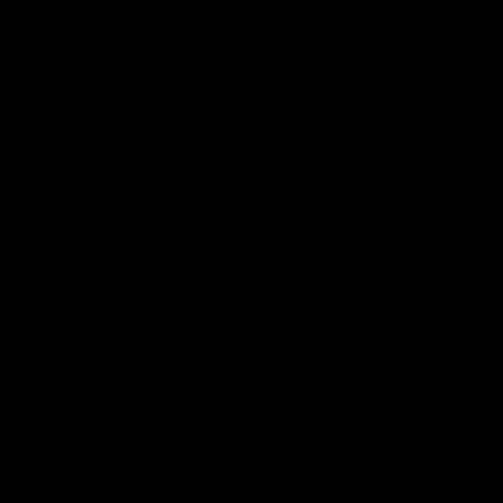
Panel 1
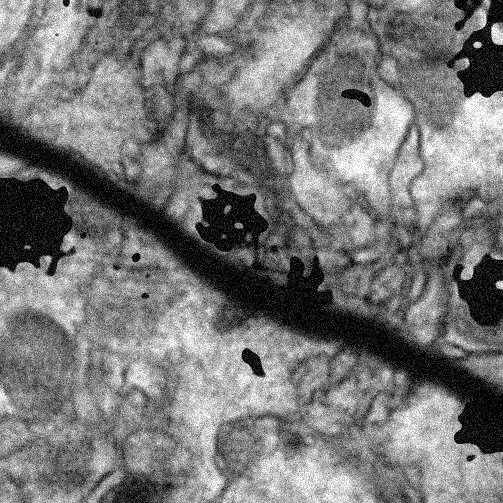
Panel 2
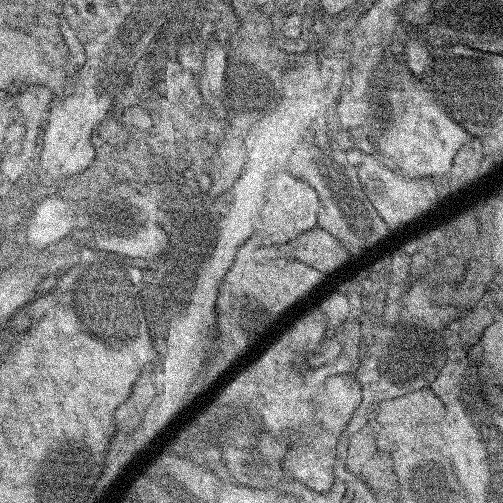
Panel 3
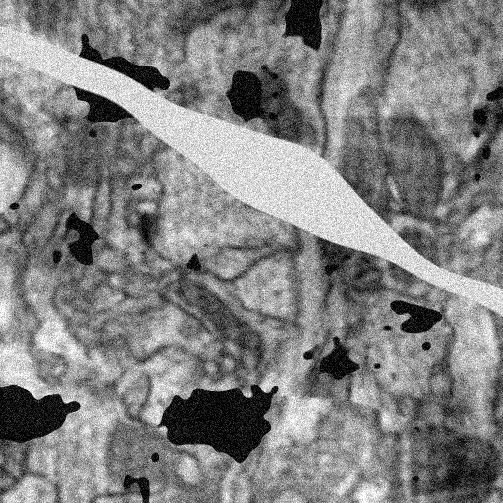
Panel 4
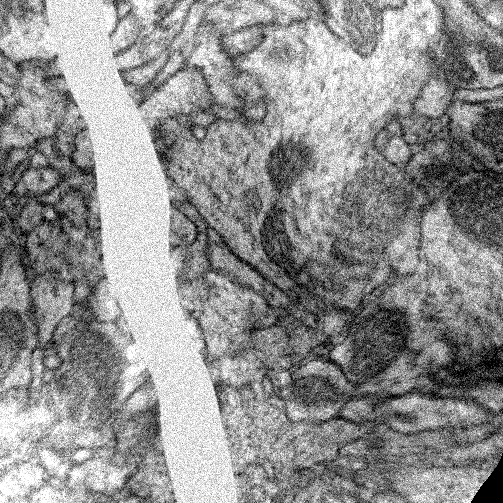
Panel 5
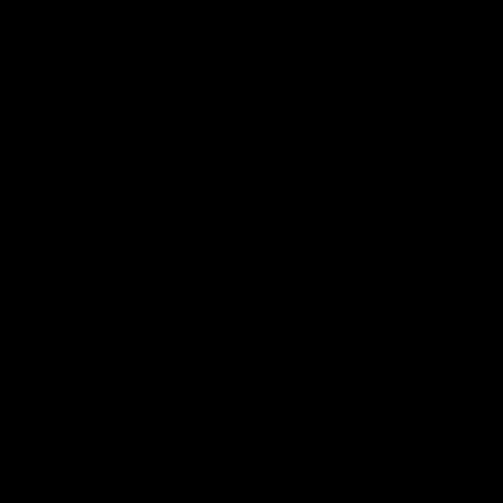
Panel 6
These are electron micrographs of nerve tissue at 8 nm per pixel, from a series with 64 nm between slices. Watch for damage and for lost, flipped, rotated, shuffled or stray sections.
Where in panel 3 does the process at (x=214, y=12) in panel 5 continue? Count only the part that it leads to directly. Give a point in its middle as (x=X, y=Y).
(x=361, y=445)

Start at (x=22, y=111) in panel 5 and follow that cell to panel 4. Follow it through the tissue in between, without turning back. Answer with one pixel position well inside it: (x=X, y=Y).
(x=85, y=442)

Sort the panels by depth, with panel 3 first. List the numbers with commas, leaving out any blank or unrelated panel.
3, 4, 2, 5

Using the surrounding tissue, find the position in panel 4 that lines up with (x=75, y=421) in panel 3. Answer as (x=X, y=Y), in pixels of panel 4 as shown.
(x=429, y=21)

